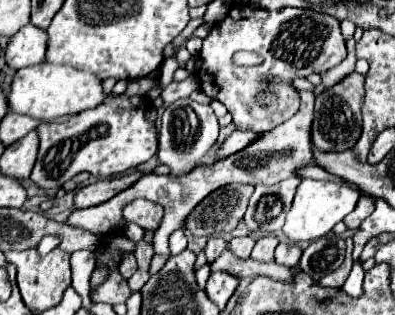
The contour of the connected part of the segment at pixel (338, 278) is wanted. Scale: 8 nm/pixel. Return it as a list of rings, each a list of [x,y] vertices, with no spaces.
[[[346,239],[346,259],[344,259],[344,263],[330,277],[324,277],[322,281],[318,281],[318,285],[322,285],[322,287],[334,287],[334,289],[342,287],[342,283],[346,281],[346,277],[348,277],[348,273],[350,273],[350,269],[352,269],[354,263],[352,259],[353,248],[353,239]]]

